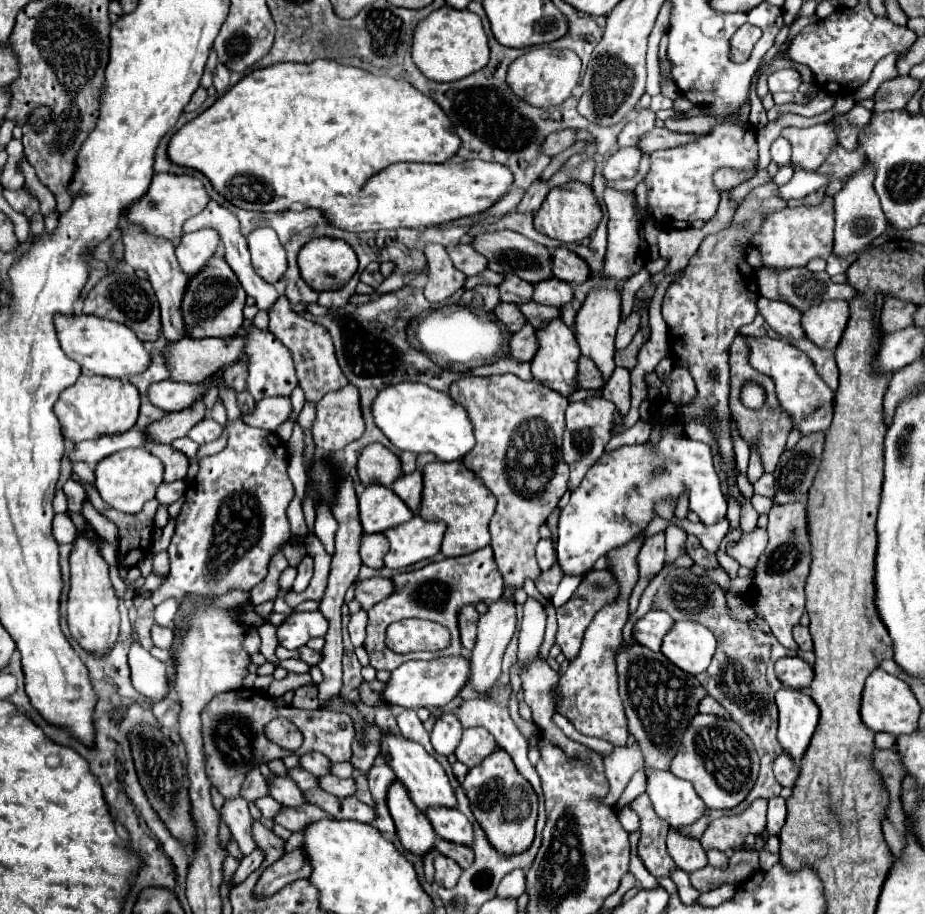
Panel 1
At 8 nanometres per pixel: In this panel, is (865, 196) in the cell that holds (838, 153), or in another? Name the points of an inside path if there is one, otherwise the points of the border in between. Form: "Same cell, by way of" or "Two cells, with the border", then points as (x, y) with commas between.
Two cells, with the border (834, 197), (843, 186), (844, 180), (849, 175), (853, 175), (855, 171), (859, 171), (868, 162)

